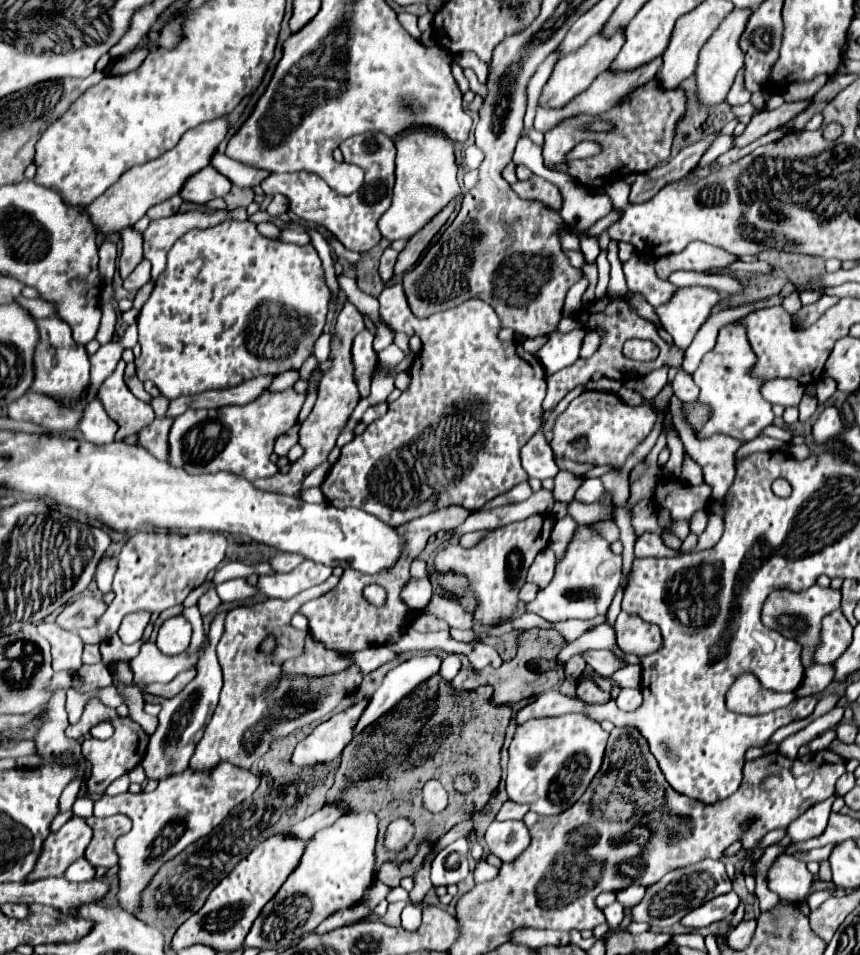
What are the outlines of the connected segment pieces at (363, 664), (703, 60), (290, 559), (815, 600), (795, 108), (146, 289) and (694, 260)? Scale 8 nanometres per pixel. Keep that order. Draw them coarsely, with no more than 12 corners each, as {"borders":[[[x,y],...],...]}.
{"borders":[[[373,646],[355,652],[353,662],[369,674],[391,662],[395,652]],[[735,8],[699,52],[705,106],[725,100],[743,68],[739,38],[751,16]],[[273,554],[273,572],[291,572],[305,558],[301,554]],[[775,590],[761,622],[803,642],[813,664],[823,616],[841,606],[841,590]],[[811,100],[783,104],[751,118],[735,146],[747,146],[769,130],[785,126]],[[155,282],[147,284],[137,292],[133,308],[141,310],[149,300]],[[691,242],[687,250],[657,260],[659,278],[675,270],[727,266],[737,256]]]}

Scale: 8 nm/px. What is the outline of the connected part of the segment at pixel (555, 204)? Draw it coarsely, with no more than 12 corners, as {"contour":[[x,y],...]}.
{"contour":[[541,176],[511,186],[521,198],[561,210],[561,190]]}

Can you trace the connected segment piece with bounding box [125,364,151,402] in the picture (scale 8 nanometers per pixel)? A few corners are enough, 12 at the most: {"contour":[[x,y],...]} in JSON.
{"contour":[[133,364],[125,366],[125,384],[139,400],[149,402],[143,382],[135,376]]}

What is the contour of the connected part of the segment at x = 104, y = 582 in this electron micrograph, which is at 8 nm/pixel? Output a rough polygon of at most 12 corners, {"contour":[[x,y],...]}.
{"contour":[[103,558],[97,572],[97,588],[111,592],[117,570],[115,558]]}

